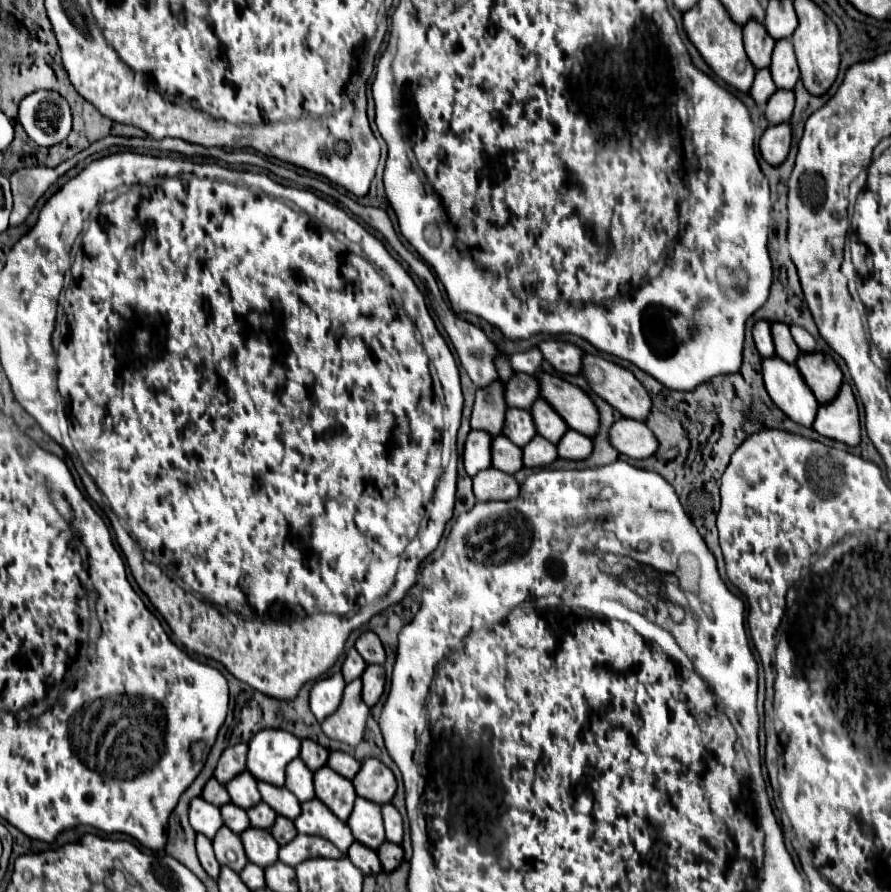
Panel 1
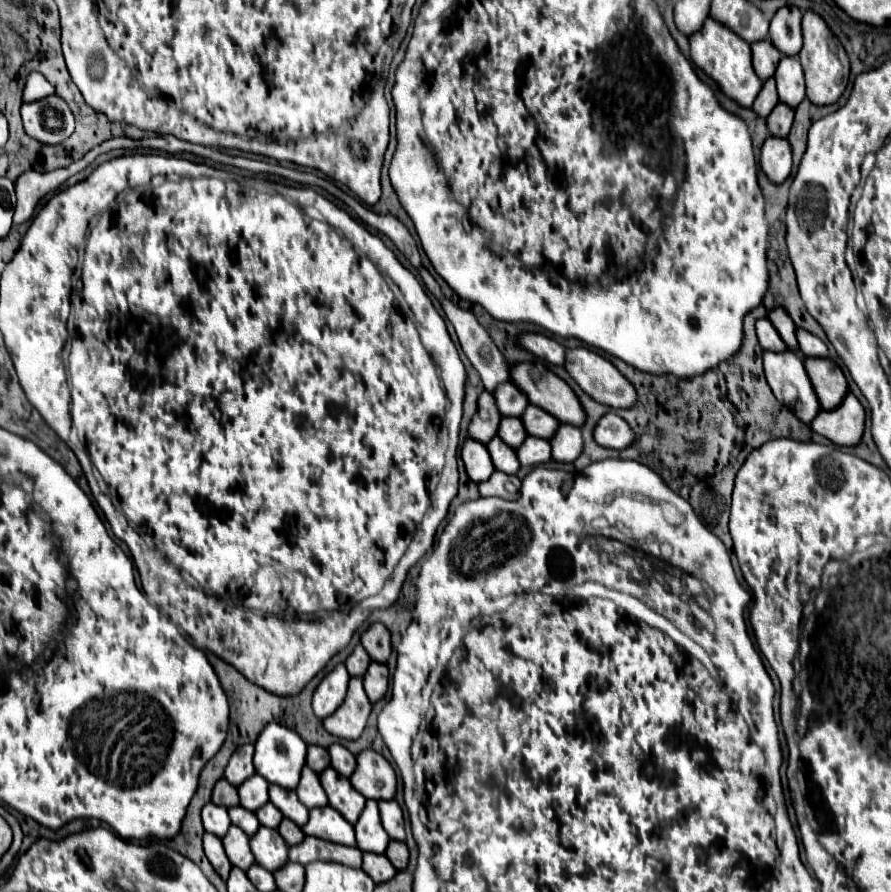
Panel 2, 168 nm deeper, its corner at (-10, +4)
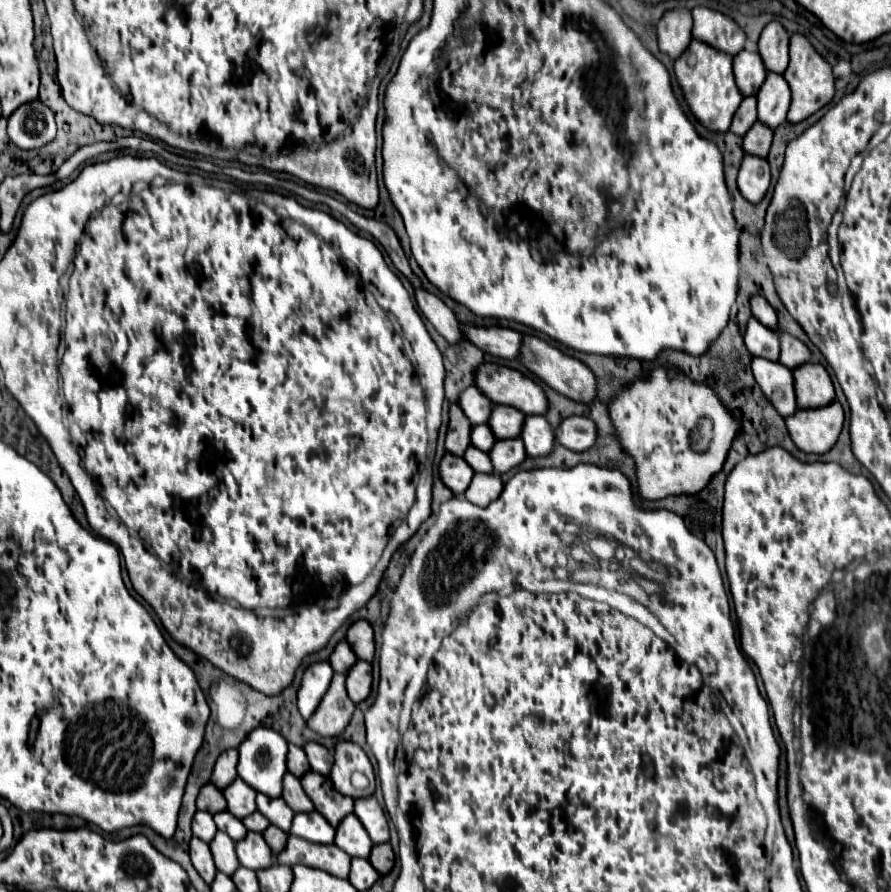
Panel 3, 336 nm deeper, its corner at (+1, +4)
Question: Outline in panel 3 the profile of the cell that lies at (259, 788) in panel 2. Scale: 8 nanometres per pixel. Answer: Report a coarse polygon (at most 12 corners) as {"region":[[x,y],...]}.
{"region":[[242,778],[226,790],[228,812],[244,818],[256,812],[256,790]]}

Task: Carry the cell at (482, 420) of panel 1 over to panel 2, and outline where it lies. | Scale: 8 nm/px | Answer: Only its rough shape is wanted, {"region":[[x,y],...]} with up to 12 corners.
{"region":[[483,392],[469,436],[487,444],[497,436],[501,412],[491,392]]}

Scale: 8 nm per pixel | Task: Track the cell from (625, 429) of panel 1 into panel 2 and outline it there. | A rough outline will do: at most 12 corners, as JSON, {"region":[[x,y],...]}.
{"region":[[609,412],[595,428],[605,448],[623,450],[635,432],[621,416]]}

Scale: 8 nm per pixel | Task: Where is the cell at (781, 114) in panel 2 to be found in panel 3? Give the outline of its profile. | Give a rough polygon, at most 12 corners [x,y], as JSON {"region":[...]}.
{"region":[[756,122],[742,148],[746,154],[766,158],[772,130]]}

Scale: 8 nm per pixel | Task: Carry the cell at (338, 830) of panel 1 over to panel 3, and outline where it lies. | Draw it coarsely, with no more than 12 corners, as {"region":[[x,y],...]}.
{"region":[[318,812],[296,814],[290,834],[332,844],[334,828]]}

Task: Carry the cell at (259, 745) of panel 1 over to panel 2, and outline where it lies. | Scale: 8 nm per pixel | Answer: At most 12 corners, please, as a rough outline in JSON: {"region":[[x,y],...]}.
{"region":[[271,722],[255,742],[255,770],[293,790],[307,744]]}

